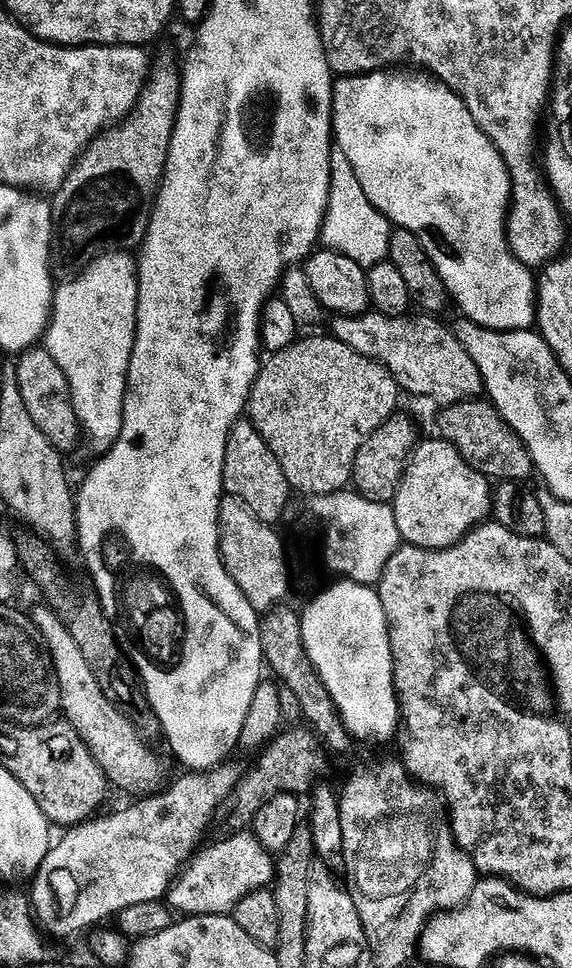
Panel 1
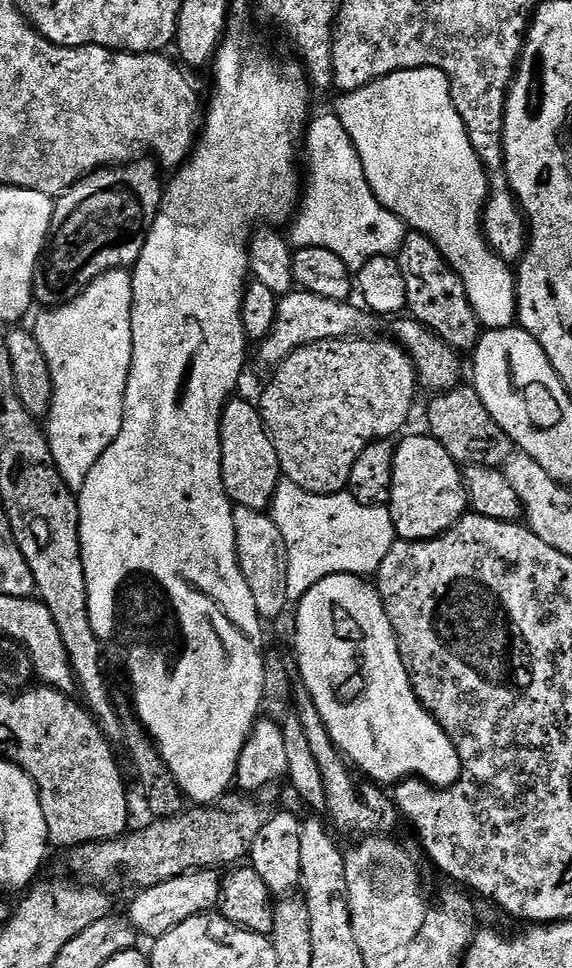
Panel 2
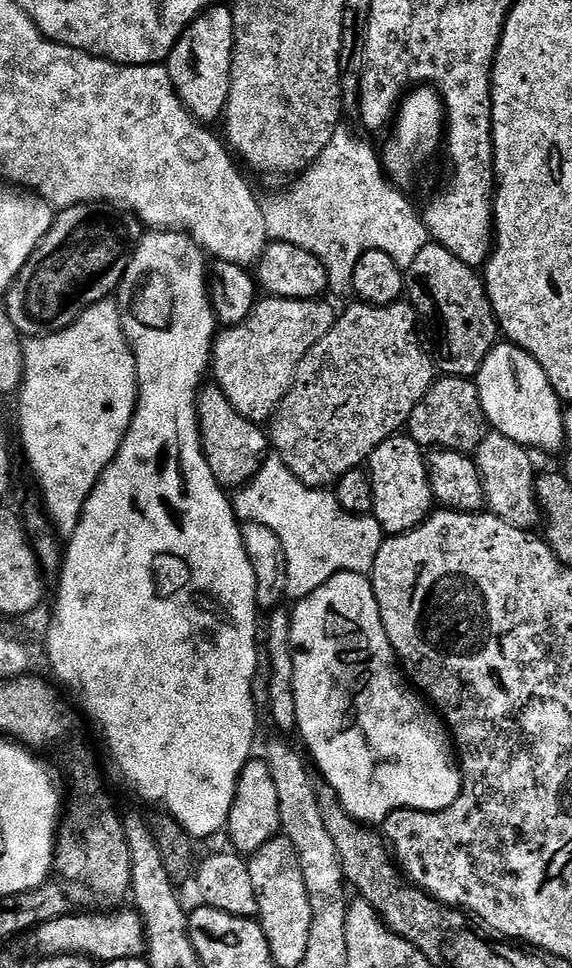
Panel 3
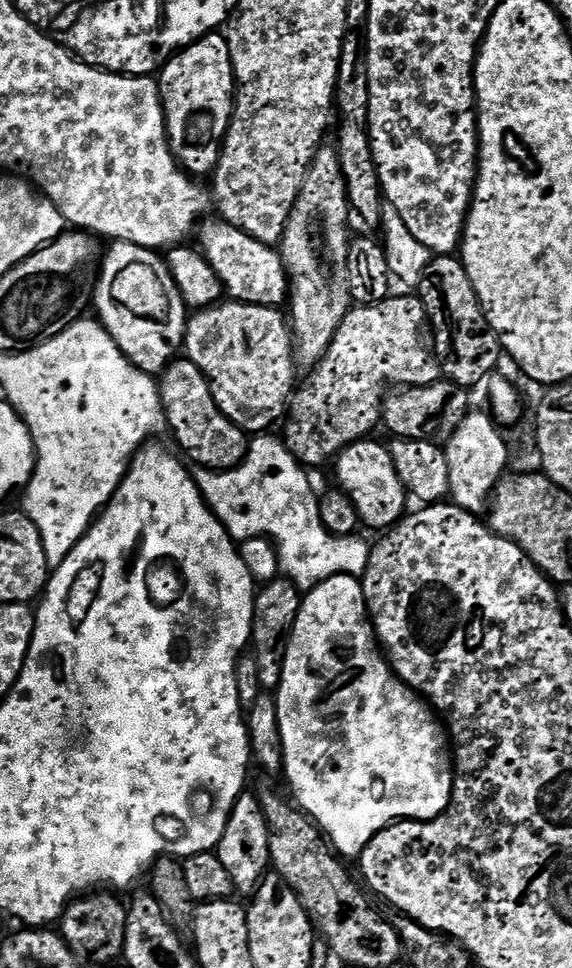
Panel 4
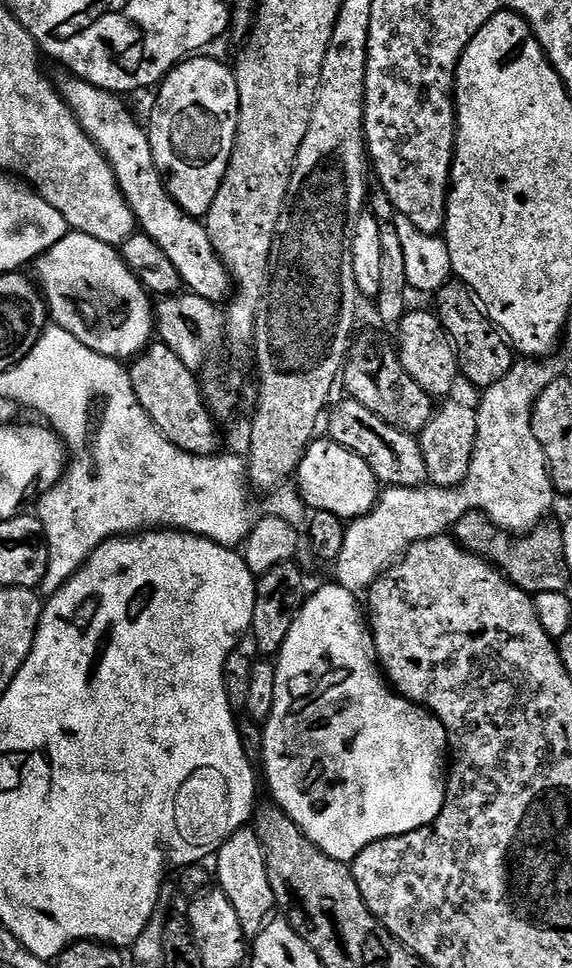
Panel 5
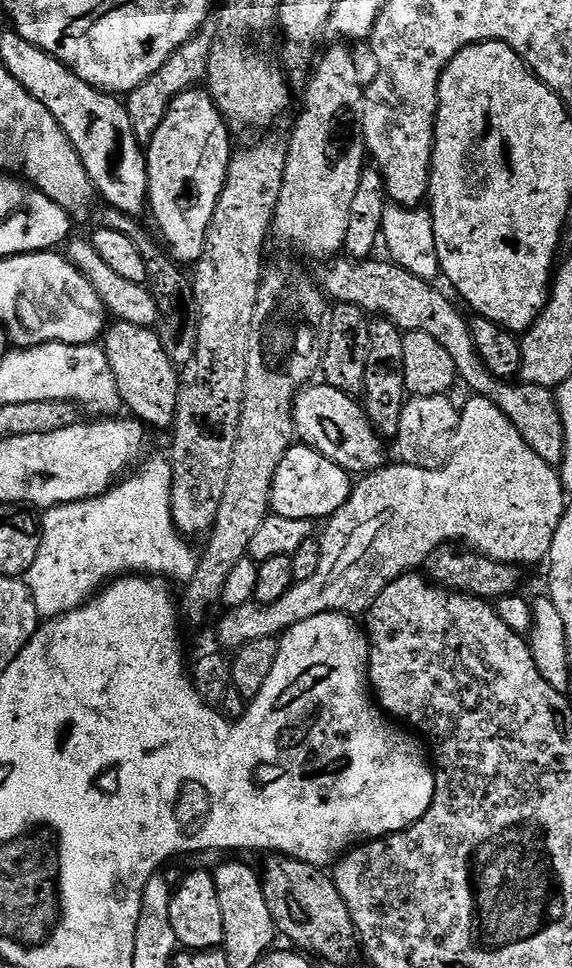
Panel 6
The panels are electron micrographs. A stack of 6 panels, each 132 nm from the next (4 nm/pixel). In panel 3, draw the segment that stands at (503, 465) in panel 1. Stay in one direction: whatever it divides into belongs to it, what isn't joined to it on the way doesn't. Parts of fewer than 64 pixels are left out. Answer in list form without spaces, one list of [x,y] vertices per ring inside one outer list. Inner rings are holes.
[[[444,376],[437,379],[422,402],[414,406],[406,425],[407,435],[424,450],[447,450],[449,452],[475,453],[484,441],[490,425],[484,419],[480,392],[471,379],[463,376]]]

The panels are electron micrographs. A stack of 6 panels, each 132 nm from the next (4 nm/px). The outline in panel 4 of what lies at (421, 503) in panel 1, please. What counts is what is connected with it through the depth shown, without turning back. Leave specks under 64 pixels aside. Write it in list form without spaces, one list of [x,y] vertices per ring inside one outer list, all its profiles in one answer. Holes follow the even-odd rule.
[[[376,438],[358,440],[336,457],[336,480],[340,483],[337,485],[354,502],[361,525],[365,529],[368,527],[387,530],[404,519],[410,497],[402,478],[398,476],[398,470],[394,470],[391,451],[372,439]]]

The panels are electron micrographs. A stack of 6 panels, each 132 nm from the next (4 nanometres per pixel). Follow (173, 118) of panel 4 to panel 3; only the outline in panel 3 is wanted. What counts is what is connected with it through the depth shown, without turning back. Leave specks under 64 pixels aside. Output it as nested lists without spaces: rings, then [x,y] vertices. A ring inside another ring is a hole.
[[[224,2],[214,8],[207,8],[196,21],[180,36],[174,50],[168,55],[166,67],[180,100],[188,107],[189,112],[205,126],[215,125],[215,120],[225,115],[228,106],[228,95],[232,85],[232,55],[234,54],[234,18],[232,9]]]

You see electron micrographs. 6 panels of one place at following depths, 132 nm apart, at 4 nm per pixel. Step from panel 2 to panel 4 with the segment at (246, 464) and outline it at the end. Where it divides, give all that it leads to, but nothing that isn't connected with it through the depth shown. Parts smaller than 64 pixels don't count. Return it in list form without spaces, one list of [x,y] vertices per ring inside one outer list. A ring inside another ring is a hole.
[[[177,358],[164,369],[162,379],[158,384],[160,402],[164,406],[167,427],[172,427],[172,436],[181,448],[179,451],[204,470],[238,467],[248,452],[249,437],[244,429],[222,414],[212,397],[208,379],[200,373],[198,366],[187,358]]]

